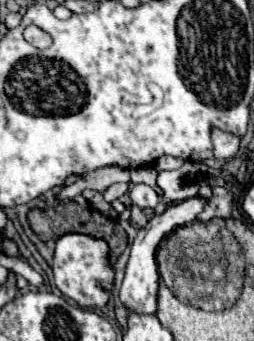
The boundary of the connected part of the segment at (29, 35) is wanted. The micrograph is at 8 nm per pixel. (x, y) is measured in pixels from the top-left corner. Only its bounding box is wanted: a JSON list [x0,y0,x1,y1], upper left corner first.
[24,26,52,50]

